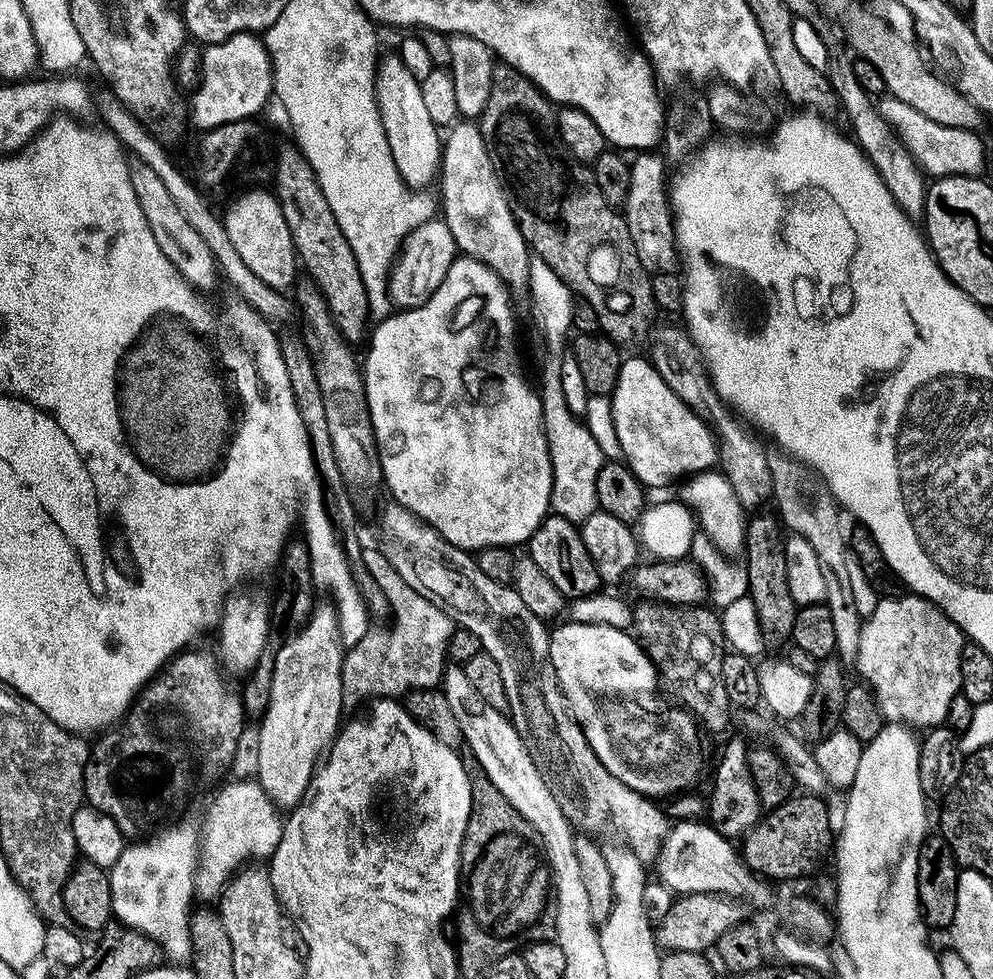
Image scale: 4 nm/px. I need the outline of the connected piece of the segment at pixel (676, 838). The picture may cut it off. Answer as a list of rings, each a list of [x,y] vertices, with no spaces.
[[[688,818],[671,827],[666,847],[661,849],[658,857],[660,876],[665,886],[683,894],[710,892],[717,896],[739,898],[744,902],[753,900],[756,904],[766,903],[768,888],[764,885],[765,881],[744,863],[737,845],[735,848],[732,845],[735,843],[712,827],[711,823],[696,823],[700,822]]]

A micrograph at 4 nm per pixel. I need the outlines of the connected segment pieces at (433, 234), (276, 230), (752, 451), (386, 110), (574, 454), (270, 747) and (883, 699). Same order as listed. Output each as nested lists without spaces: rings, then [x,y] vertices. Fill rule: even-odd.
[[[433,218],[427,223],[414,229],[407,238],[398,253],[396,265],[392,268],[392,277],[388,280],[388,292],[396,299],[395,307],[400,310],[417,308],[427,302],[442,286],[442,278],[446,278],[446,272],[456,261],[458,249],[454,240],[454,234],[450,232],[450,226],[446,226],[443,219]]]
[[[260,186],[253,188],[256,188],[253,192],[242,193],[229,206],[228,213],[223,213],[224,229],[230,234],[230,242],[234,242],[234,250],[238,250],[242,262],[250,266],[263,284],[277,290],[291,289],[298,280],[298,257],[290,226],[286,226],[282,206],[275,195],[271,191],[263,192]]]
[[[681,330],[673,336],[666,337],[664,341],[654,340],[651,341],[653,344],[650,353],[653,366],[658,370],[658,374],[662,374],[670,390],[674,390],[674,394],[678,394],[678,398],[682,398],[682,402],[686,402],[690,410],[701,416],[704,423],[712,429],[712,435],[718,441],[719,467],[730,482],[730,486],[734,486],[734,494],[738,494],[738,502],[745,510],[756,510],[761,507],[759,504],[763,500],[771,501],[773,494],[772,475],[768,465],[769,453],[764,452],[763,446],[756,441],[757,433],[741,419],[736,409],[720,397],[713,384],[712,373],[691,335]]]
[[[392,54],[385,60],[383,57],[379,61],[376,70],[376,101],[394,164],[398,166],[404,181],[417,190],[427,189],[427,184],[435,180],[437,183],[442,172],[442,132],[426,110],[420,81],[414,78],[414,74],[410,74],[399,54]]]
[[[562,398],[544,400],[544,434],[548,437],[548,453],[552,459],[551,511],[567,520],[582,522],[598,511],[598,474],[606,463],[600,441]]]
[[[317,603],[308,623],[287,639],[281,648],[275,649],[270,702],[258,724],[261,734],[258,783],[281,809],[291,810],[309,795],[312,777],[342,727],[340,715],[344,712],[344,700],[346,701],[342,662],[346,649],[340,641],[340,616],[336,612],[335,603]]]
[[[901,594],[880,598],[877,599],[874,614],[864,620],[854,668],[860,671],[859,679],[878,698],[885,721],[911,726],[916,730],[931,730],[947,721],[950,698],[960,695],[960,667],[965,643],[964,631],[941,608],[924,597]]]

